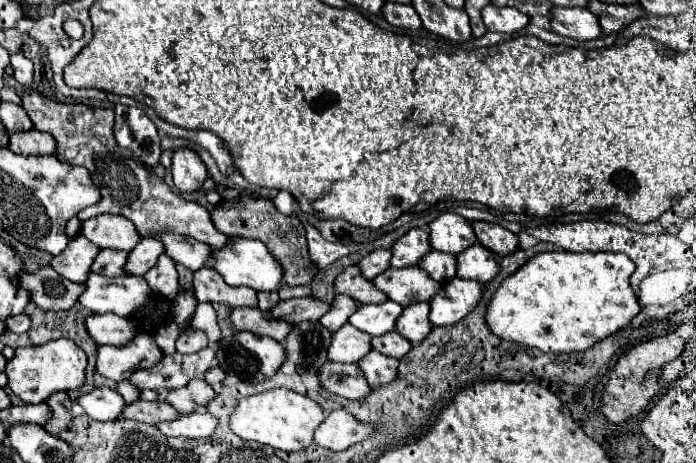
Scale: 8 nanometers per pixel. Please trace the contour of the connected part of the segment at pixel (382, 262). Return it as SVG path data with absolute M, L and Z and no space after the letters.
M374 249L366 257L358 261L358 269L366 279L374 279L378 273L390 267L390 251L388 249Z

